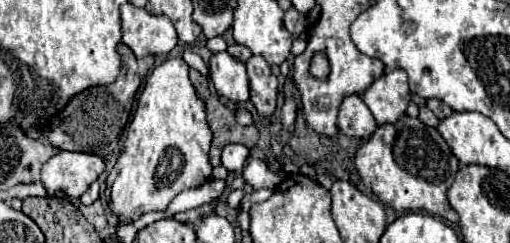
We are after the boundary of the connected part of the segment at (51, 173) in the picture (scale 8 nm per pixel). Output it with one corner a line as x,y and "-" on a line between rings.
58,152
42,166
42,184
48,196
62,190
70,198
80,198
104,172
104,166
104,160
96,154

